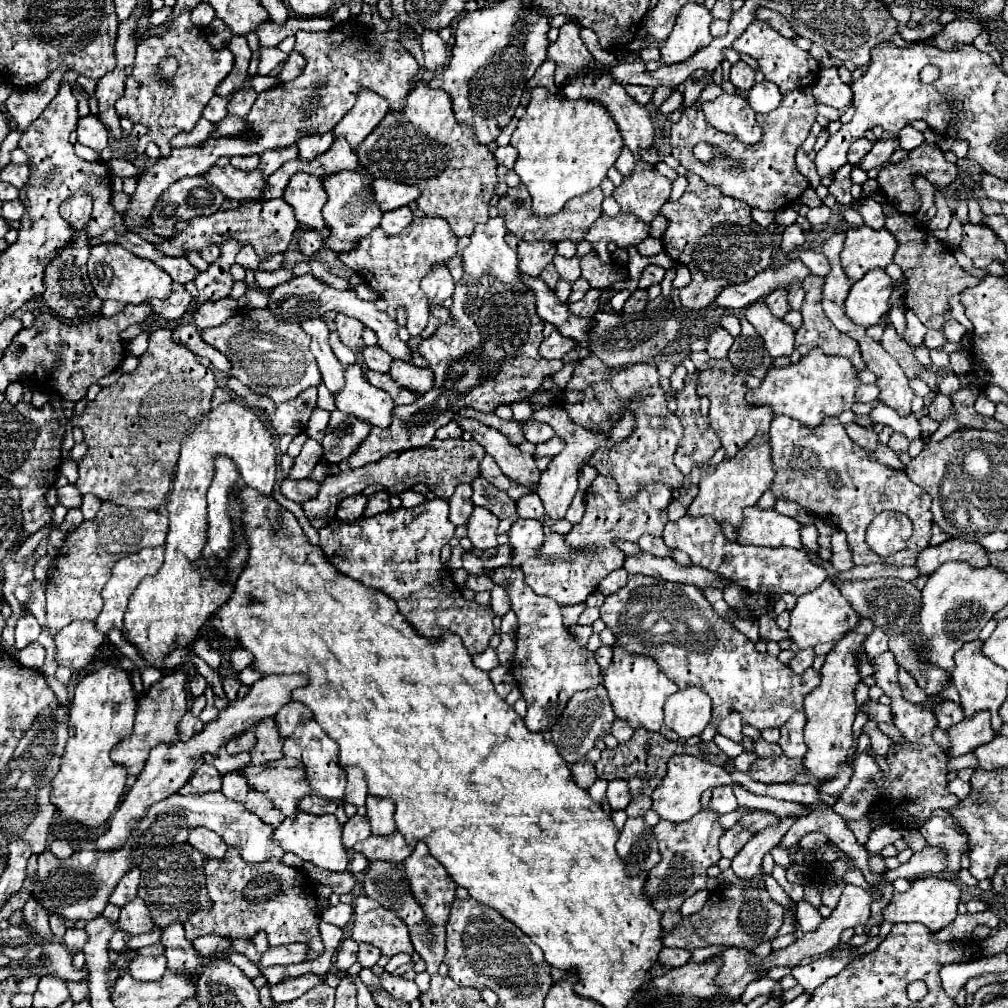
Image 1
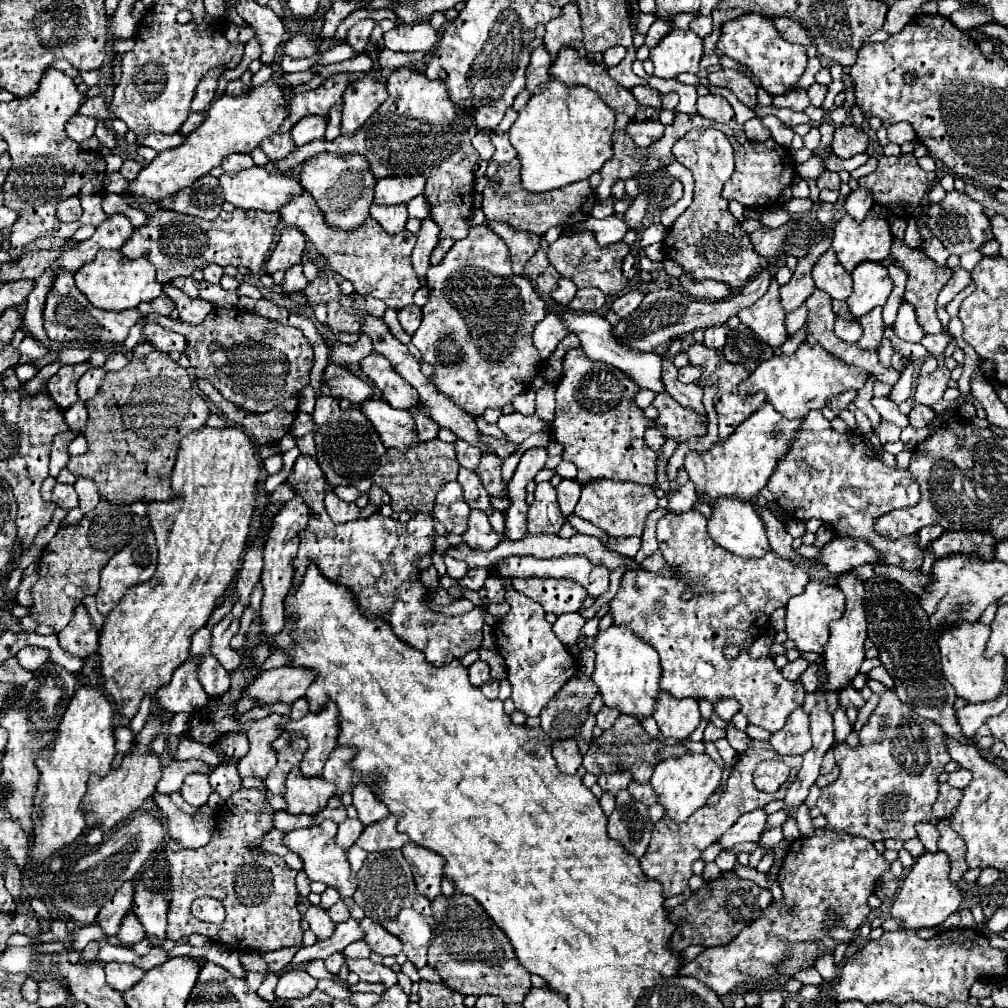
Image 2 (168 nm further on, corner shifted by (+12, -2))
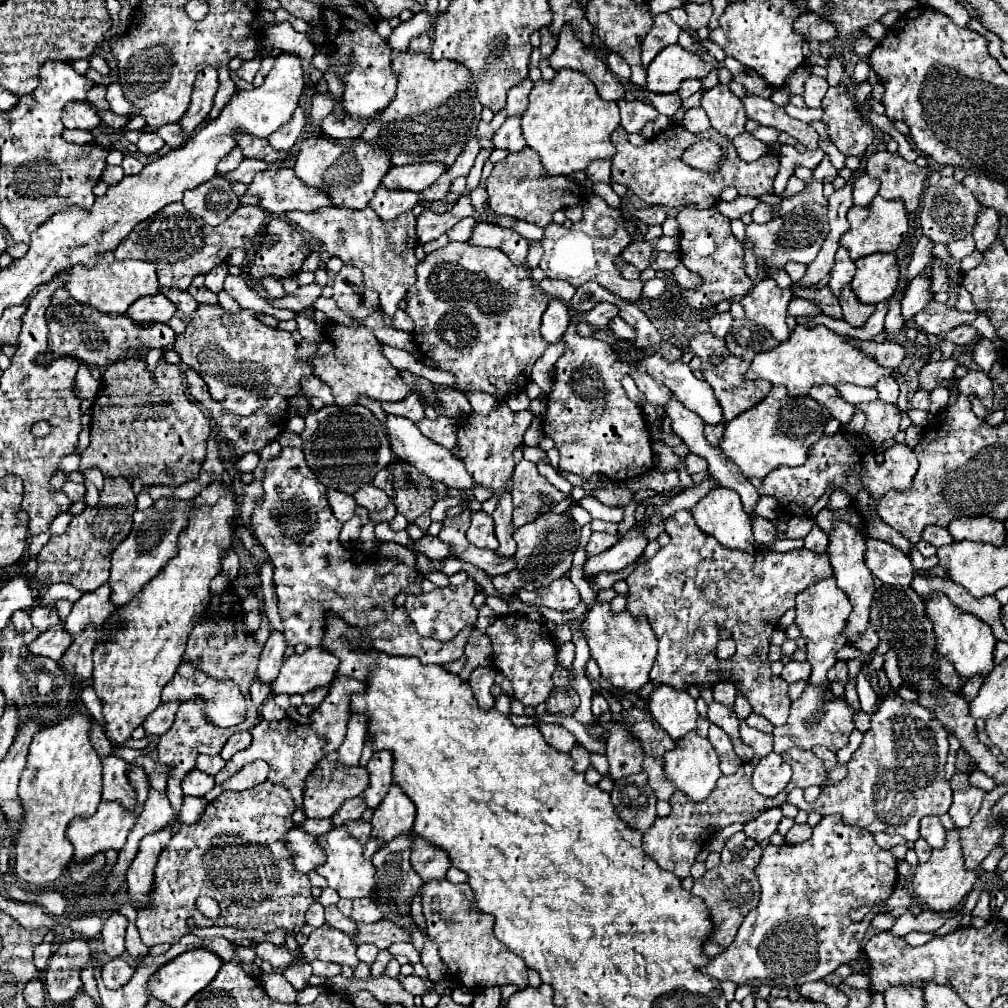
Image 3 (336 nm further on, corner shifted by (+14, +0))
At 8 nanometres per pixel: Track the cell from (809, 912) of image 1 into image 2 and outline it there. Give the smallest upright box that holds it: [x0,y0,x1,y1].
[817,954,839,982]

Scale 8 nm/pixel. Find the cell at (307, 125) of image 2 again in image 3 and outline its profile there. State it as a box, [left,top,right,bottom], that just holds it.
[311,94,333,130]

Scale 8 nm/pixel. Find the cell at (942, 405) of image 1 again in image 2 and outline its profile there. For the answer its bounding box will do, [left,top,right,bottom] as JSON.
[915,368,951,404]

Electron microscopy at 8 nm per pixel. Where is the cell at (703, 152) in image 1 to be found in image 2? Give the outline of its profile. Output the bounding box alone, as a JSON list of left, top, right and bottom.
[663,128,761,290]

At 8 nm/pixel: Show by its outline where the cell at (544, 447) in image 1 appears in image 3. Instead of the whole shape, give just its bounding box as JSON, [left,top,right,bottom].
[511,460,563,528]

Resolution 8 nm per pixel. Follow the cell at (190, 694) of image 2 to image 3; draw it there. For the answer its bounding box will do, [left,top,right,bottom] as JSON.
[143,700,179,736]

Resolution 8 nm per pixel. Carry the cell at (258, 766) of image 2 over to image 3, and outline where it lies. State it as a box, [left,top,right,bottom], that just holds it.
[223,760,269,790]

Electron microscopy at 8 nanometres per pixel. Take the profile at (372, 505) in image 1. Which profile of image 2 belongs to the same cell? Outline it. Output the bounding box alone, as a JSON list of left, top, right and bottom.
[361,486,391,519]

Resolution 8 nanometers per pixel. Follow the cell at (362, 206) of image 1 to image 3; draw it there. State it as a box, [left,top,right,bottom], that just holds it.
[293,136,389,210]

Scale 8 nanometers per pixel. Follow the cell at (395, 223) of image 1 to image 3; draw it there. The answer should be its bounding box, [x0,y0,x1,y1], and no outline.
[369,186,419,222]

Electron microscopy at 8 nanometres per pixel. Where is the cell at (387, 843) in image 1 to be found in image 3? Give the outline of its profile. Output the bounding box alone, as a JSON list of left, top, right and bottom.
[371,788,415,842]

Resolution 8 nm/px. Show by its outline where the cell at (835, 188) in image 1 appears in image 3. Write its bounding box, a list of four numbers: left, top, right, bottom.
[813,158,837,182]

